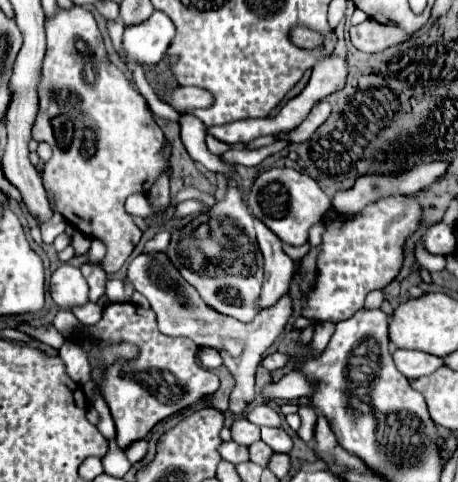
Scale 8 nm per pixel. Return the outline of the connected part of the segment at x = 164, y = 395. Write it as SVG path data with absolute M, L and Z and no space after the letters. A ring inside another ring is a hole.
M124 302L124 304L108 304L98 324L86 326L80 324L70 310L60 310L54 318L54 328L70 340L70 336L78 336L76 344L86 352L88 362L92 366L92 378L100 382L102 396L110 406L112 418L116 422L116 440L118 446L124 450L126 444L144 438L152 426L170 414L188 408L192 402L200 400L204 394L214 394L218 390L218 376L210 370L204 370L196 362L196 344L186 338L170 338L158 332L156 316L152 310L144 310L138 304ZM112 344L134 344L138 354L134 360L116 360L114 364L102 366L98 358L104 348Z

